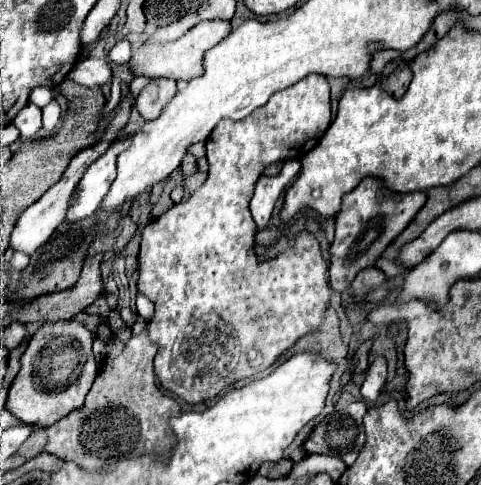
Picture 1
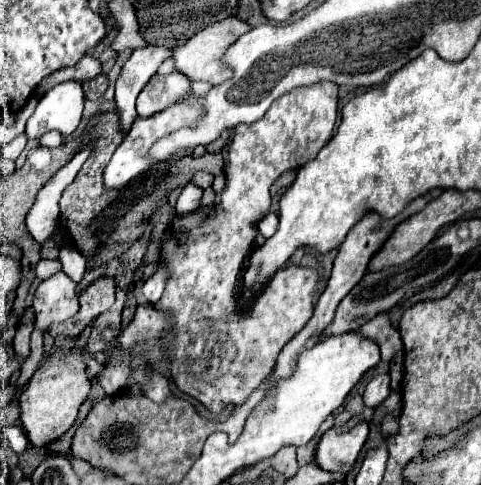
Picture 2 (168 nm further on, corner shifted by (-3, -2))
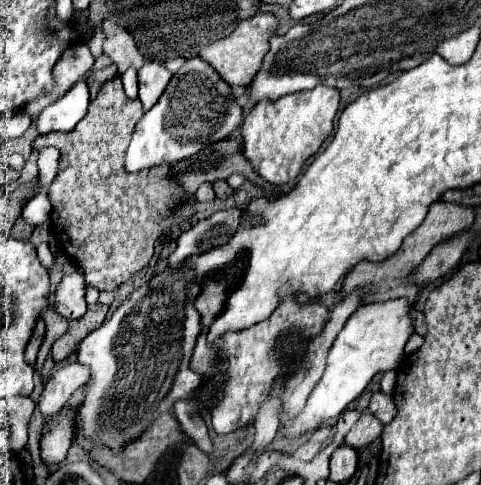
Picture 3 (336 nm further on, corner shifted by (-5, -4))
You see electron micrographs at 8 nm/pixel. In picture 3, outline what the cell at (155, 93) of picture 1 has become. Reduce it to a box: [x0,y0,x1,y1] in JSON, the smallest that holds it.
[139,61,173,111]

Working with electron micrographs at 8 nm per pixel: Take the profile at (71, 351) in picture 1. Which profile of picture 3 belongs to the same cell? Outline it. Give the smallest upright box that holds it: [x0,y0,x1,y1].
[41,409,73,465]

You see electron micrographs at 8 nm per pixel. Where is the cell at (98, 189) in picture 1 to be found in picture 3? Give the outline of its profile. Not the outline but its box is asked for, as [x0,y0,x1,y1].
[125,57,243,173]

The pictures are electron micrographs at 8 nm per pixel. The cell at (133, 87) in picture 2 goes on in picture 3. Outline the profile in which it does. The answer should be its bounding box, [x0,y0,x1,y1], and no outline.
[121,69,137,97]

